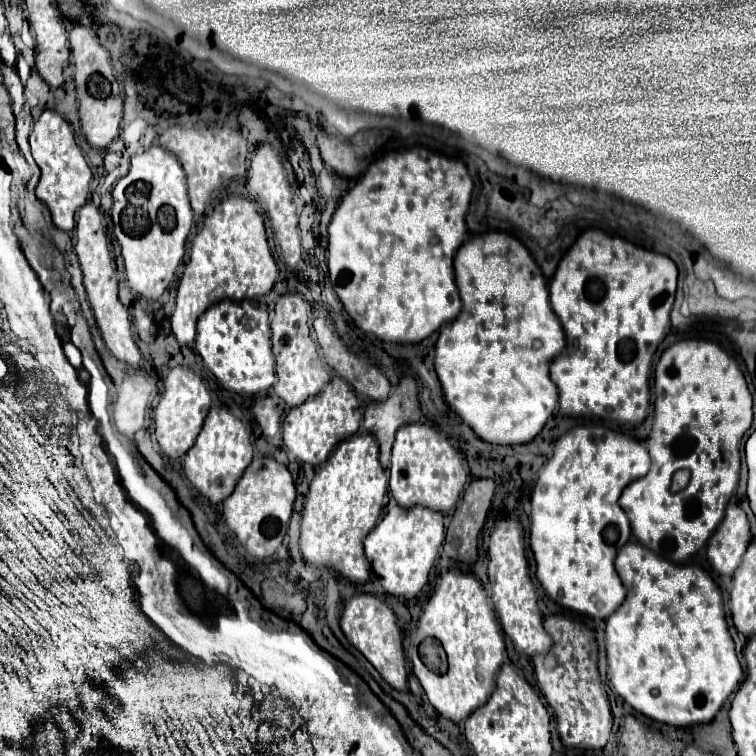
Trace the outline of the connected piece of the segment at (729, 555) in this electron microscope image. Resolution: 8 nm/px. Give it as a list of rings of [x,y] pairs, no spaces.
[[[737,504],[727,506],[727,514],[707,544],[707,560],[719,576],[731,576],[751,542],[747,514]]]

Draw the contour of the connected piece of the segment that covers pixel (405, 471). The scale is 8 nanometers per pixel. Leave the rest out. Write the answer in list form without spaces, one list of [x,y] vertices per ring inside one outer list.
[[[407,424],[397,430],[391,456],[389,490],[399,506],[427,506],[447,514],[459,500],[467,482],[463,456],[431,424]]]

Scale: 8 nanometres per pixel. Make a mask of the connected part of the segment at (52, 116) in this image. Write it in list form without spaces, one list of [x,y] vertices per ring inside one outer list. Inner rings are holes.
[[[45,110],[41,118],[35,122],[31,132],[31,152],[41,170],[41,180],[37,184],[37,198],[49,208],[53,224],[59,230],[71,232],[75,226],[75,212],[87,202],[89,196],[89,182],[91,182],[91,168],[87,166],[81,148],[75,144],[73,130],[65,118],[61,118],[53,110]]]

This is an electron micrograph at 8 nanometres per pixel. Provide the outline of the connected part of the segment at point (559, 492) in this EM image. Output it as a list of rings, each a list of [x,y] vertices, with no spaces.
[[[591,424],[591,426],[579,426],[579,428],[573,428],[569,430],[565,436],[561,436],[553,448],[553,458],[539,470],[539,478],[537,478],[537,484],[533,488],[533,494],[531,494],[531,530],[529,530],[529,544],[531,544],[531,550],[533,550],[533,556],[535,556],[535,562],[537,562],[537,570],[535,570],[535,576],[537,580],[541,582],[541,586],[545,588],[547,596],[561,604],[563,608],[569,608],[569,610],[575,610],[575,612],[581,612],[581,614],[587,614],[591,618],[609,618],[617,606],[621,606],[623,598],[625,598],[625,586],[623,582],[619,580],[617,572],[615,572],[615,556],[617,556],[617,550],[629,542],[631,538],[631,526],[629,526],[629,518],[627,514],[623,512],[623,508],[619,506],[619,496],[621,492],[625,490],[625,486],[631,484],[631,480],[637,480],[641,476],[645,476],[649,472],[649,454],[645,450],[645,446],[635,440],[635,438],[629,438],[625,434],[619,434],[619,432],[613,432],[605,426],[597,426],[597,424]]]

